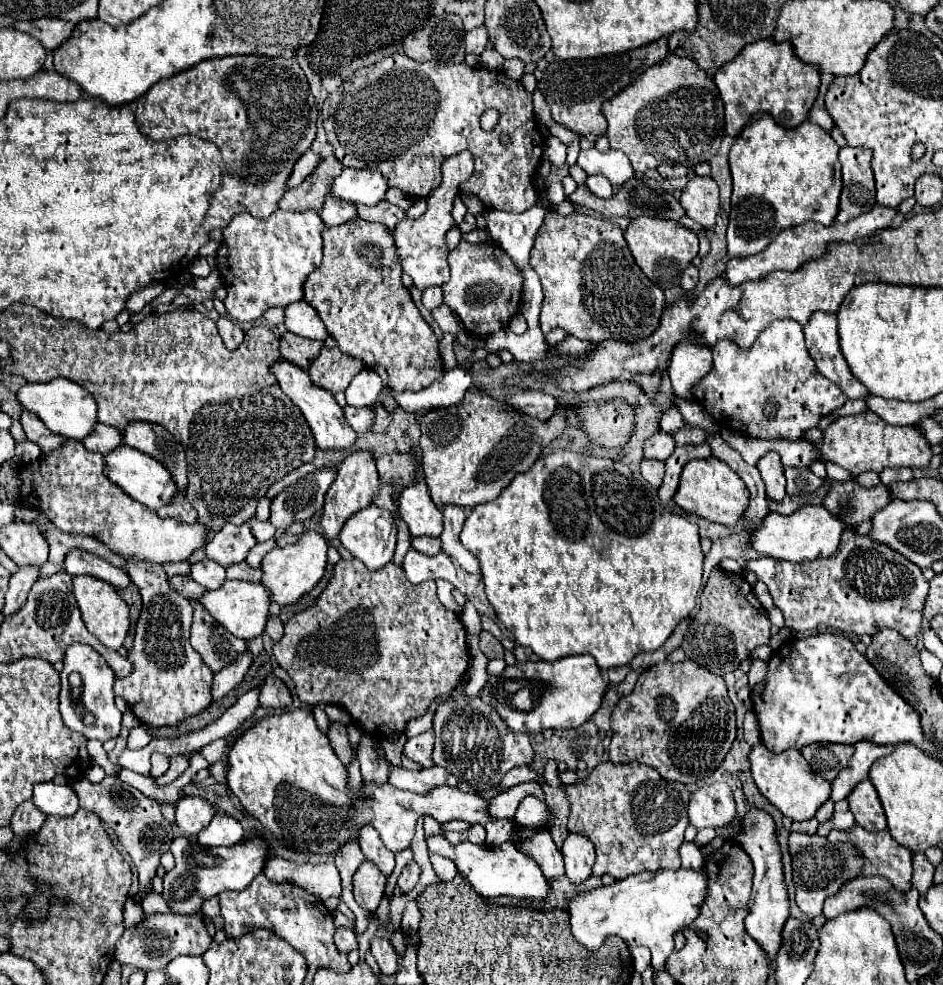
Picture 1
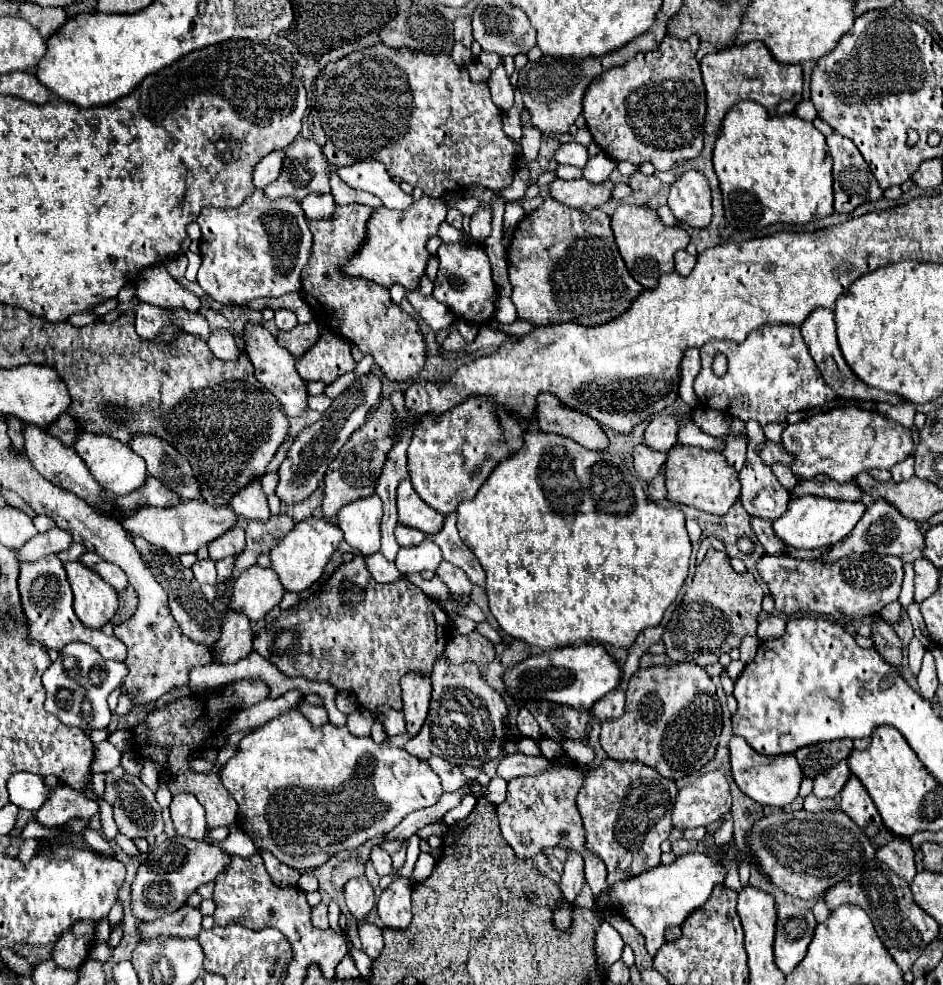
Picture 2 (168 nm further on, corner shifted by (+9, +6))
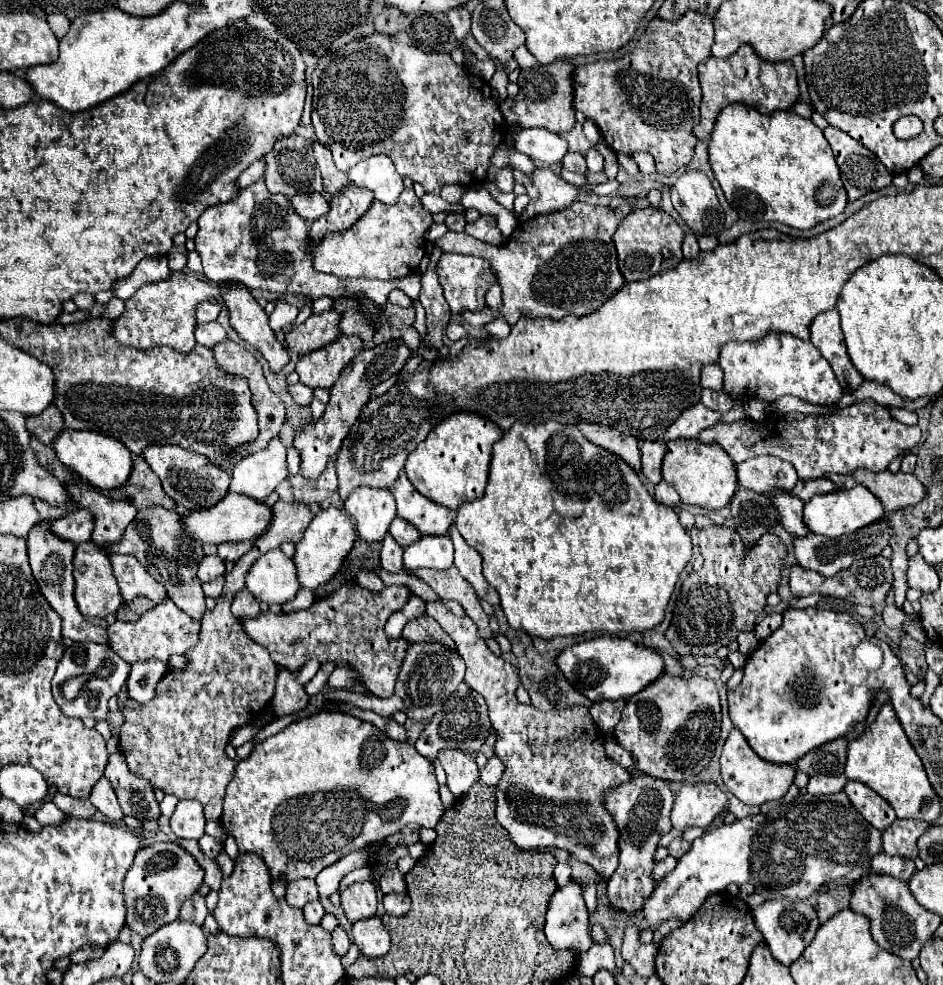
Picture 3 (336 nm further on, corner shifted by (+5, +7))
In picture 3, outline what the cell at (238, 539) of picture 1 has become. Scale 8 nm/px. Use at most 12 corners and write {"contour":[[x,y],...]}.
{"contour":[[252,541],[222,543],[218,557],[236,561],[252,549]]}

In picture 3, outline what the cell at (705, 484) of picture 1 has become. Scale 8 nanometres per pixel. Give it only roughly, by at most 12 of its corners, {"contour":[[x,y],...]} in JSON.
{"contour":[[666,443],[662,477],[682,503],[726,507],[736,465],[716,443]]}

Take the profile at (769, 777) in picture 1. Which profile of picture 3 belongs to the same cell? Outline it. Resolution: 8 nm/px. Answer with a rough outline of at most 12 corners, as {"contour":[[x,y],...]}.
{"contour":[[736,729],[720,755],[722,779],[748,805],[784,797],[794,767],[760,759]]}

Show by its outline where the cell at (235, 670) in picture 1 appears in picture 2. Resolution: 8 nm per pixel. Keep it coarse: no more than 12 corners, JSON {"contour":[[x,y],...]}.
{"contour":[[230,610],[214,662],[234,664],[252,652],[248,616]]}

